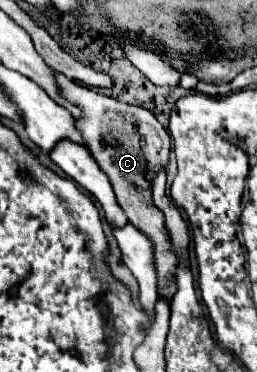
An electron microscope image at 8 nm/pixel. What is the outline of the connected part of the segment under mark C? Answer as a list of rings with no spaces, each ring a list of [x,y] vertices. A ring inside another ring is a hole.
[[[55,73],[55,83],[59,85],[59,95],[67,99],[71,105],[81,109],[81,117],[73,119],[79,129],[85,147],[95,157],[99,169],[109,177],[115,197],[119,199],[121,209],[127,213],[129,221],[139,227],[143,233],[151,237],[155,243],[155,265],[159,275],[159,295],[171,299],[175,293],[175,253],[169,247],[167,233],[163,229],[163,213],[151,201],[151,187],[155,173],[165,169],[171,153],[171,137],[167,129],[157,121],[157,117],[139,105],[129,105],[119,99],[101,95],[91,91],[89,87],[81,87],[79,83],[63,77],[63,73]]]

